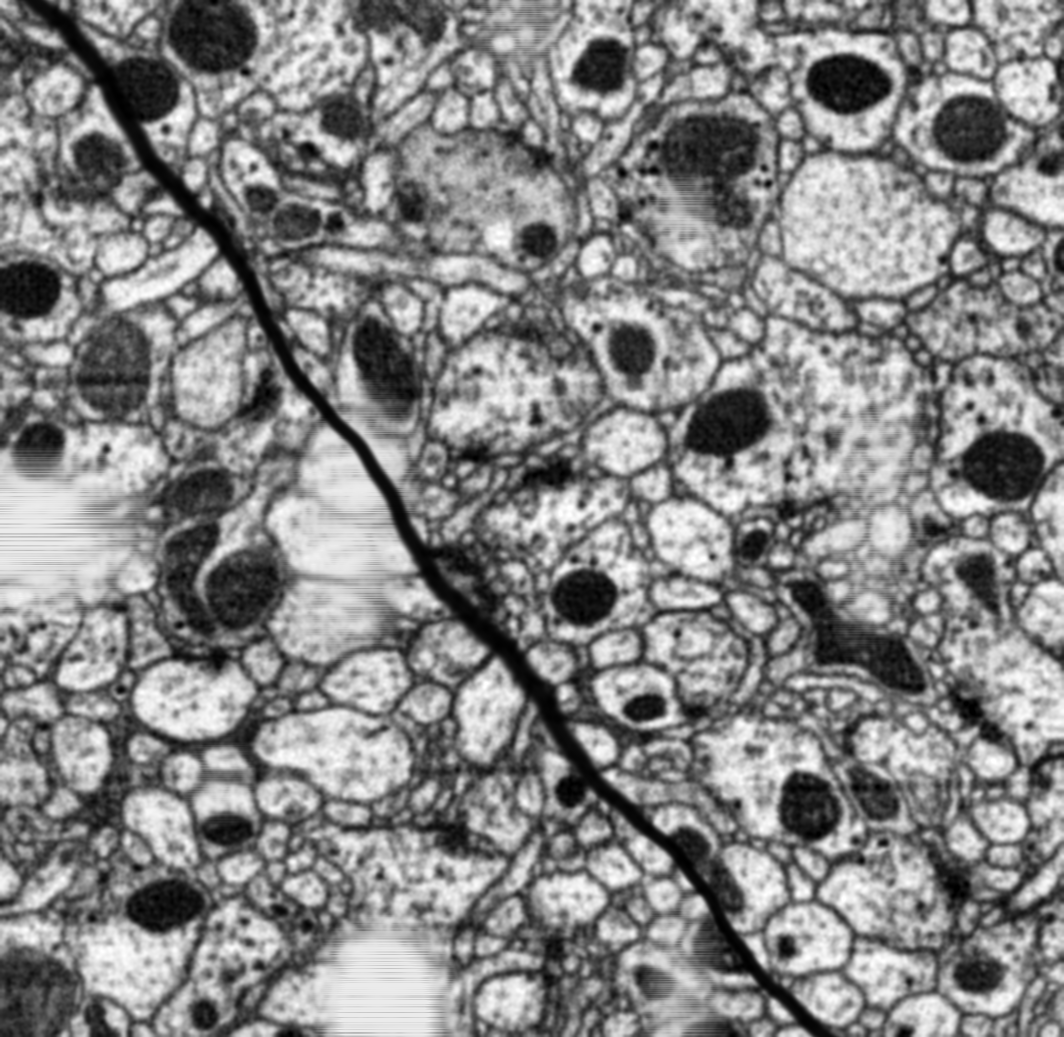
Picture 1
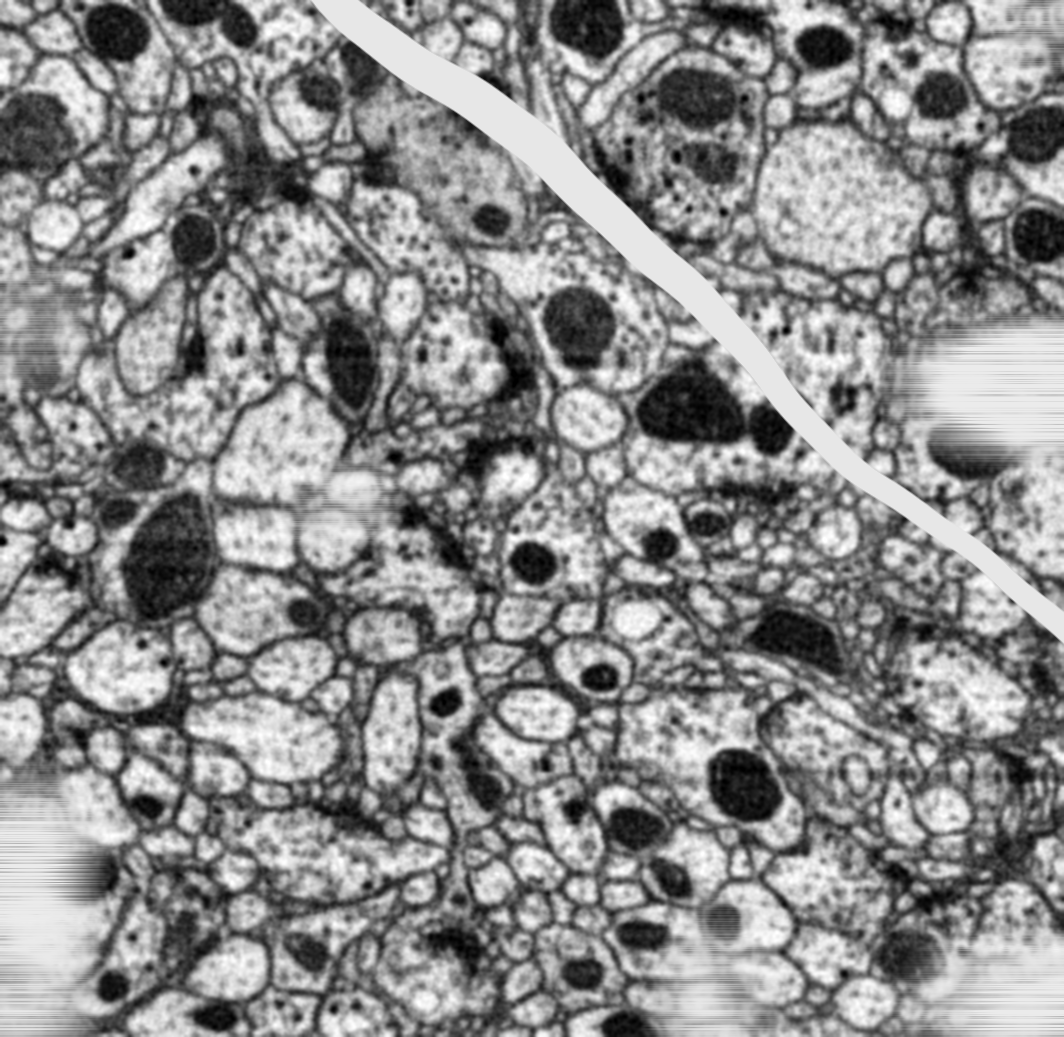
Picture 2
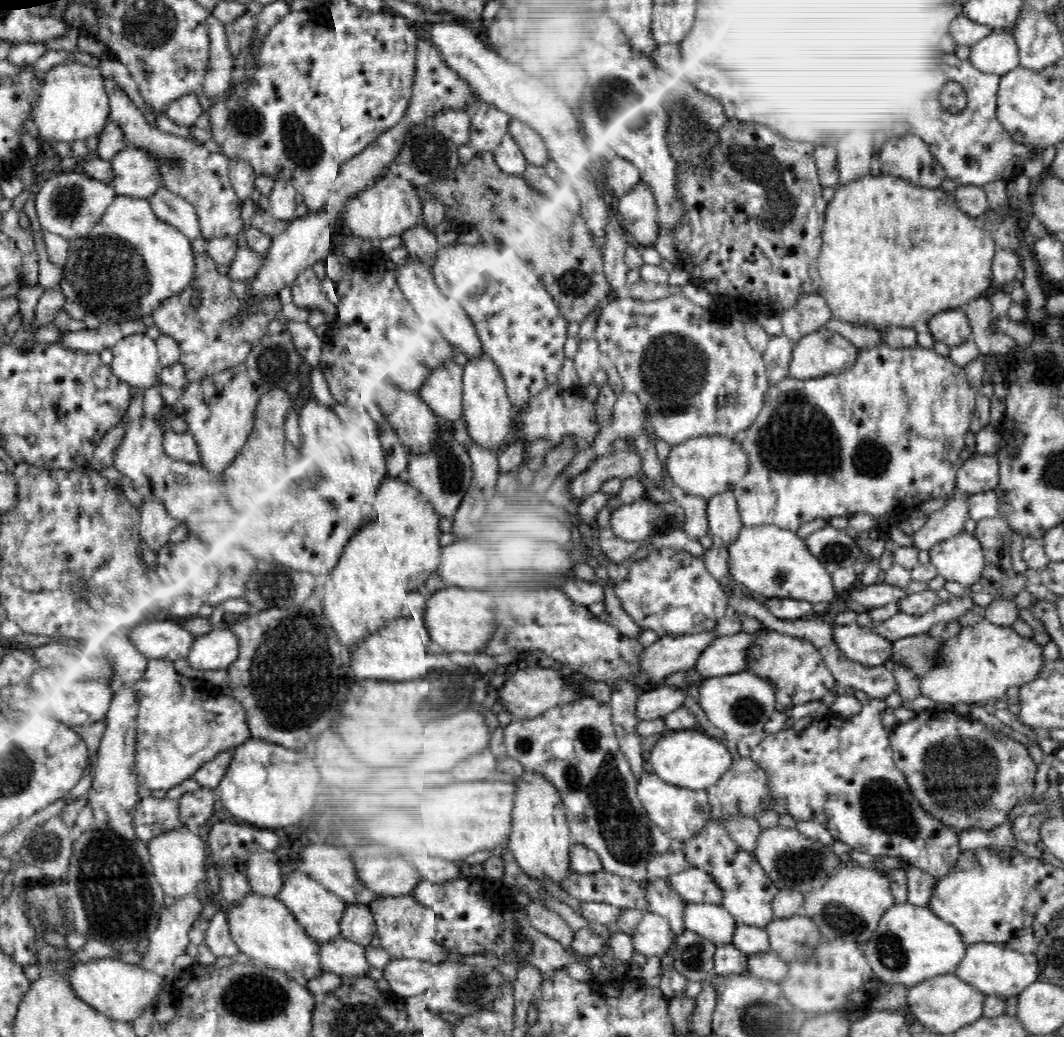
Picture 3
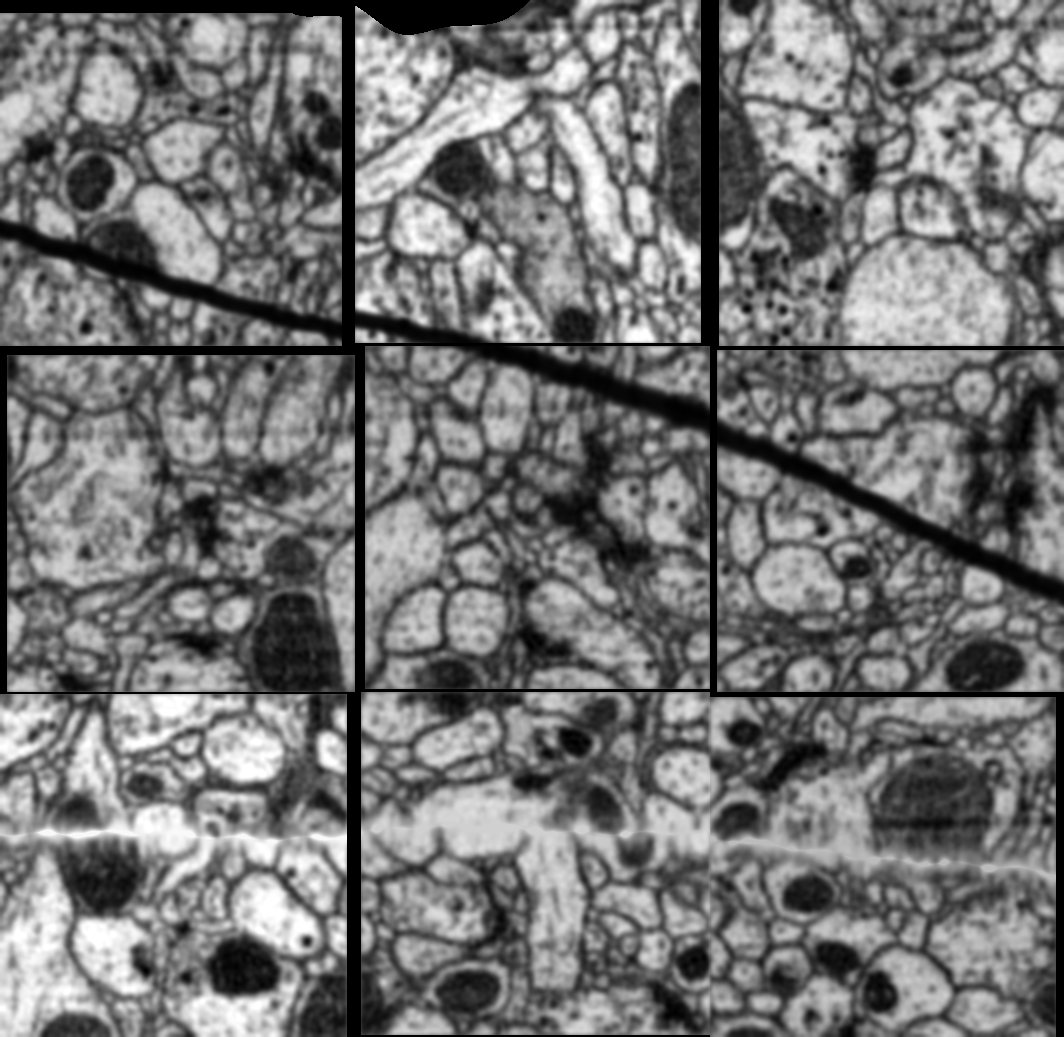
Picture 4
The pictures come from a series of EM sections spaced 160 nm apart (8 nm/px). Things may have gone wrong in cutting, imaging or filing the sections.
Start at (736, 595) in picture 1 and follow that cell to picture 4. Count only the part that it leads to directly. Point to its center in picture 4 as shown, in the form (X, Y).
(888, 674)

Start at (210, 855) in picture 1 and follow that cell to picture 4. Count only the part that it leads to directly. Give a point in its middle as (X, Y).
(310, 877)

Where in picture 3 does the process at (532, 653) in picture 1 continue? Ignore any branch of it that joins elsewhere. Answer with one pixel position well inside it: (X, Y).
(668, 654)

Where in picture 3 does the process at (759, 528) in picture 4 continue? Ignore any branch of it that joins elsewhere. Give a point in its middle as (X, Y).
(724, 517)

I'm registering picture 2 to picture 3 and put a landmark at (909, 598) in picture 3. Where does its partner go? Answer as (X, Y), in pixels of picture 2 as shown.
(789, 581)

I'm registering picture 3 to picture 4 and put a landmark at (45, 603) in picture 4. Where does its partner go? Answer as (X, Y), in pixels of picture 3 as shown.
(37, 659)

